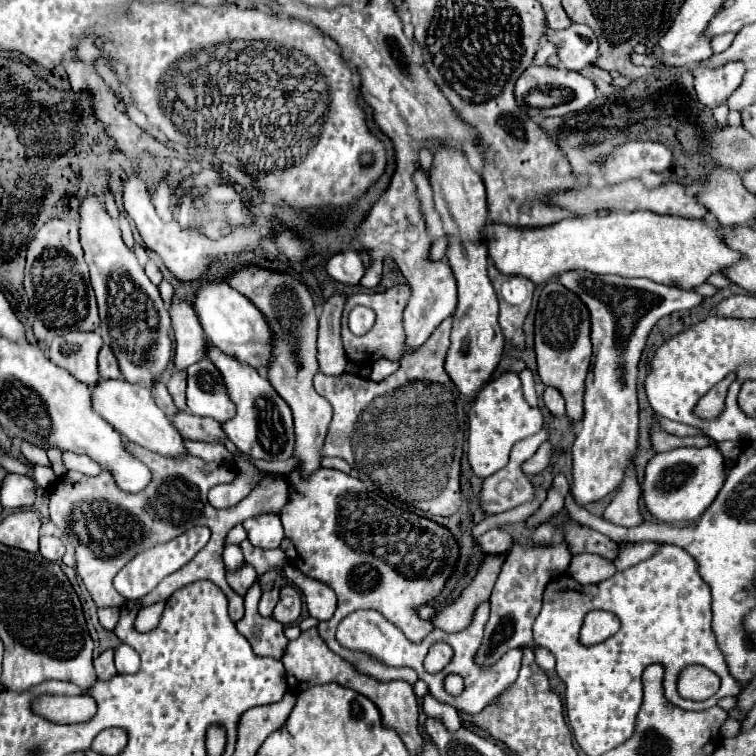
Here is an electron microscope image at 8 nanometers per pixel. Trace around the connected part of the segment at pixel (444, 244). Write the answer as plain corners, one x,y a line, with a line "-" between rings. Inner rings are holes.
448,235
436,239
432,245
430,245
430,261
442,261
444,255
448,251

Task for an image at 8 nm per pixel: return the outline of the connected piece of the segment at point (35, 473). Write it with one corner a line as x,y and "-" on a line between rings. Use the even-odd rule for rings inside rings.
36,465
36,467
32,469
32,479
34,479
40,487
48,489
48,487
52,487
52,483
54,483
54,471
52,471
50,467
46,467
46,465

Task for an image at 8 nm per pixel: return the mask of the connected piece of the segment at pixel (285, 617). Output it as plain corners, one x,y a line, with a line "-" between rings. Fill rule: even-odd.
284,587
282,595
290,595
290,597
294,599
294,603
292,603
290,607
284,607
282,601
278,601
278,605
274,607
272,617
274,617
278,623
282,623
282,625
290,625
290,623
294,623
294,621
298,619
298,615
300,615
300,605
302,605
302,603
300,603
300,595
298,595
298,591
294,591
292,587

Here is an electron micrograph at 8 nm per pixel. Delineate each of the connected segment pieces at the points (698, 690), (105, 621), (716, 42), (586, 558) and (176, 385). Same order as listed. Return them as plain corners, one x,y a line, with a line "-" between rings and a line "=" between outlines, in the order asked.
686,667
686,671
682,671
682,675
678,675
678,693
684,699
694,699
694,701
702,701
712,697
720,687
718,677
706,669
706,667
=
106,607
106,609
98,609
98,617
100,617
100,625
106,631
112,631
120,619
120,609
118,607
=
724,33
724,35
714,37
714,39
712,39
712,51
714,51
714,53
722,53
722,51
726,51
726,49
730,47
732,39
734,39
734,33
=
576,555
568,567
568,573
582,585
600,583
616,573
612,561
598,557
598,555
=
186,369
176,371
176,373
170,377
170,381
168,381
168,391
170,391
170,395
172,395
176,407
178,407
180,411
186,411
186,397
184,397
184,393
186,393

